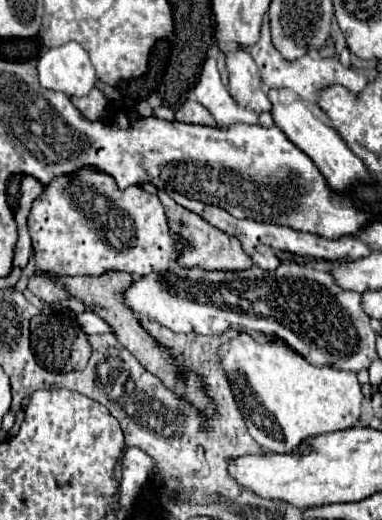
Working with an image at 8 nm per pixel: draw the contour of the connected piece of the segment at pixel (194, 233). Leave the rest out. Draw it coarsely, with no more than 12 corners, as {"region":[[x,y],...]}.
{"region":[[157,196],[183,244],[177,264],[245,270],[253,260],[235,236]]}

